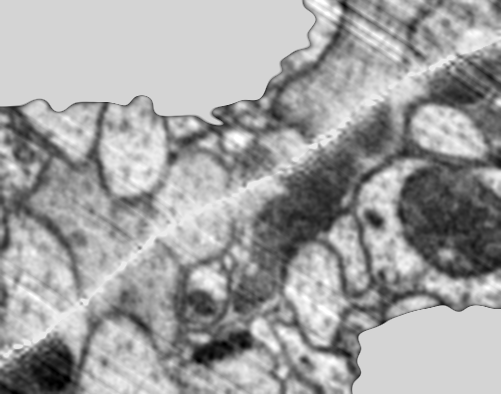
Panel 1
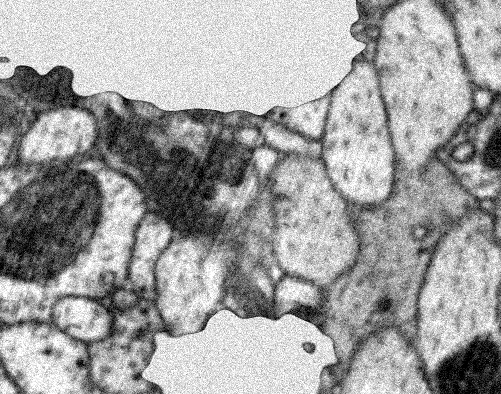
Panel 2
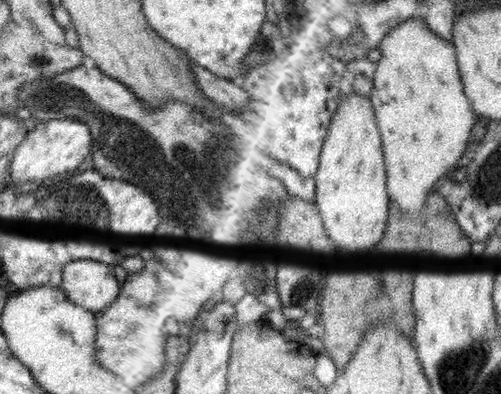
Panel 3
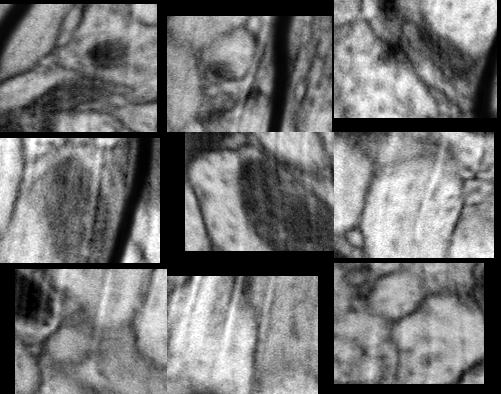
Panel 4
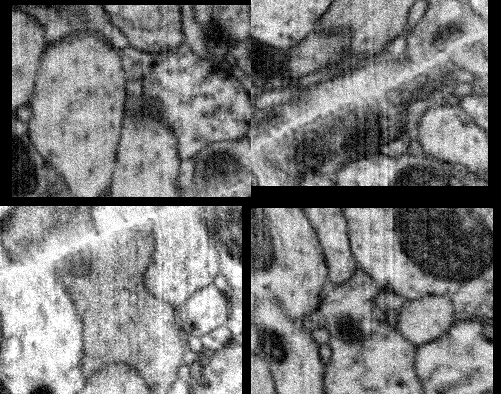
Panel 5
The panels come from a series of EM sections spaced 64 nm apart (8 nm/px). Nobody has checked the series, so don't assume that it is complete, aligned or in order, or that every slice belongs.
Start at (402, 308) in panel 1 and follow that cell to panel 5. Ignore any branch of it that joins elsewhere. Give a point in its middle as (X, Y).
(424, 320)

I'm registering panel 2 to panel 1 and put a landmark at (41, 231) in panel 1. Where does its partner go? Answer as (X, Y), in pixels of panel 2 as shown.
(459, 224)

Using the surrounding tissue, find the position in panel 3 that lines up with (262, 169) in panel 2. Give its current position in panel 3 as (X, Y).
(255, 196)

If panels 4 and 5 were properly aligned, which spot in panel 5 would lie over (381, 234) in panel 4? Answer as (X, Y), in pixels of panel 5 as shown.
(50, 112)

